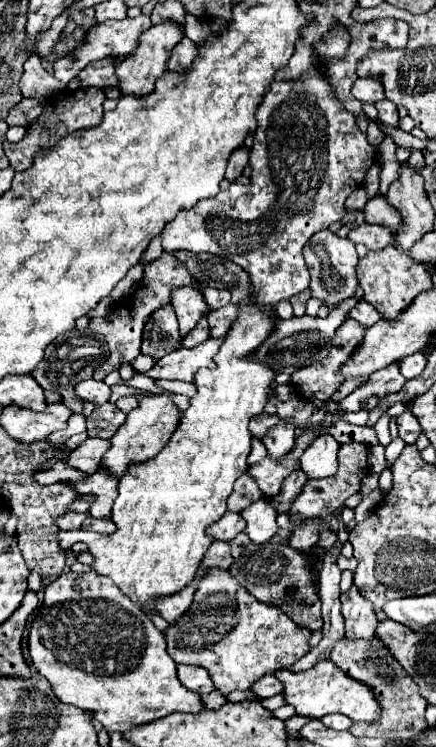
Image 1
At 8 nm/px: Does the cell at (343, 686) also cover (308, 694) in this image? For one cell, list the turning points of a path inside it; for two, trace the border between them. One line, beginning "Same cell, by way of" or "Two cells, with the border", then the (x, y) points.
Same cell, by way of (324, 693)

